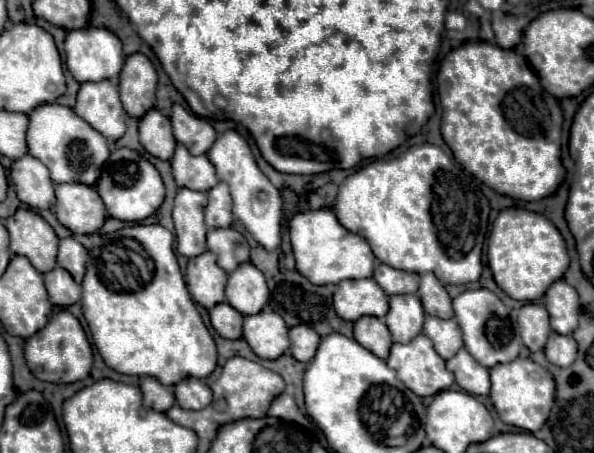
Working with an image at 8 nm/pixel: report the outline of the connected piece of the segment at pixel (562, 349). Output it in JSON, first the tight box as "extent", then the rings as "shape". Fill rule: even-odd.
{"extent":[544,333,578,367],"shape":[[[552,333],[544,353],[548,357],[550,363],[558,365],[558,367],[570,367],[576,359],[578,353],[578,343],[574,341],[572,335],[560,335],[560,333]]]}

